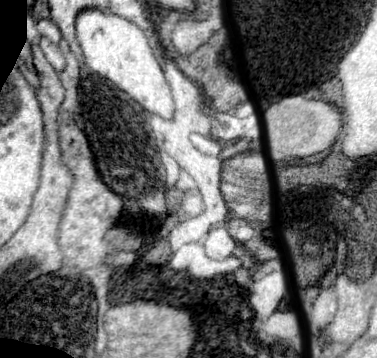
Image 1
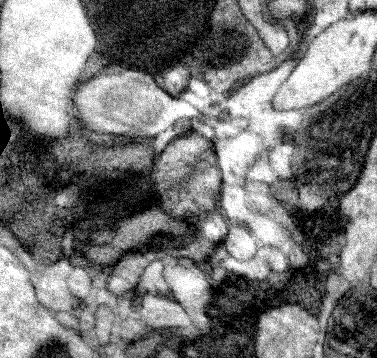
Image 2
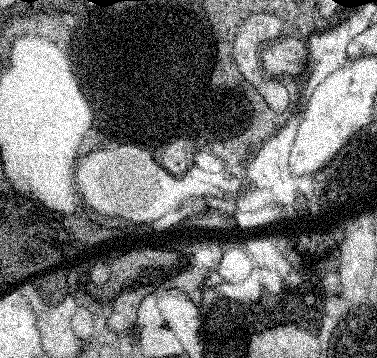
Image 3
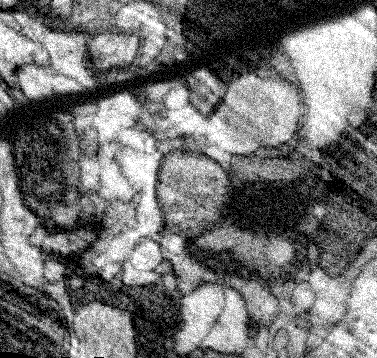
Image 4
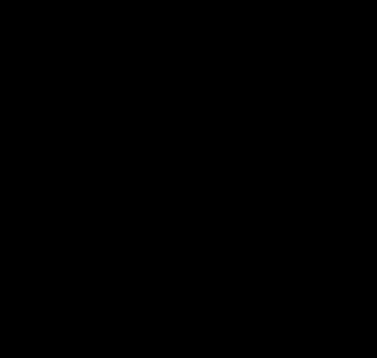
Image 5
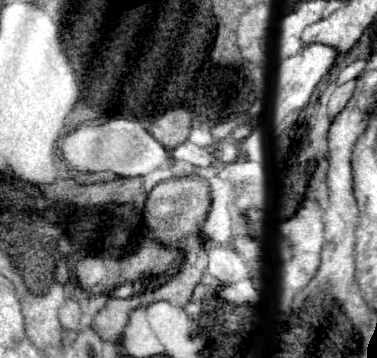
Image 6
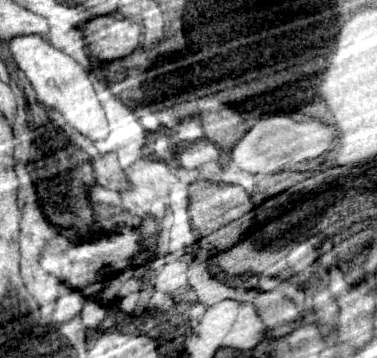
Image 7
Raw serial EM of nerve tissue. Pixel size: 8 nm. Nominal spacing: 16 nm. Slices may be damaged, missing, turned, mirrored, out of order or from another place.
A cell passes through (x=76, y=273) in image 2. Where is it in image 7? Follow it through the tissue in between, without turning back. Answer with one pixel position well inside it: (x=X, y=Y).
(x=326, y=311)

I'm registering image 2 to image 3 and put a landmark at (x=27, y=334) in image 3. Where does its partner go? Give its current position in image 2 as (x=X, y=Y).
(x=21, y=286)

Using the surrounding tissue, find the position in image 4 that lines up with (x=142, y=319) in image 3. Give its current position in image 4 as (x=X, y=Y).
(x=243, y=314)

